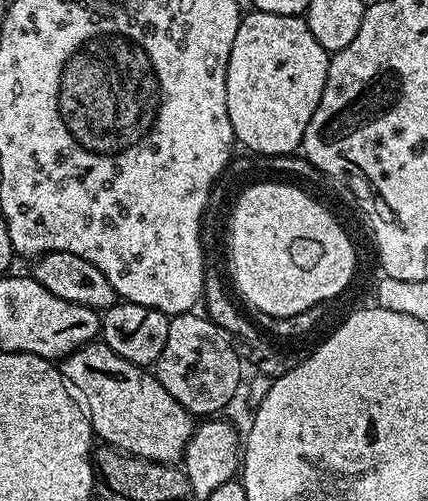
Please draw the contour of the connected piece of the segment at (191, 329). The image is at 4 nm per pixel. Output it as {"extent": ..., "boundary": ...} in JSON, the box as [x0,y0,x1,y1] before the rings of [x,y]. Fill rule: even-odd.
{"extent":[154,312,240,416],"boundary":[[[200,312],[174,314],[169,317],[170,332],[166,332],[166,348],[162,348],[162,356],[158,356],[154,373],[156,379],[186,408],[193,416],[216,416],[220,409],[231,400],[240,386],[240,358],[236,355],[233,339],[220,330],[210,319]]]}

